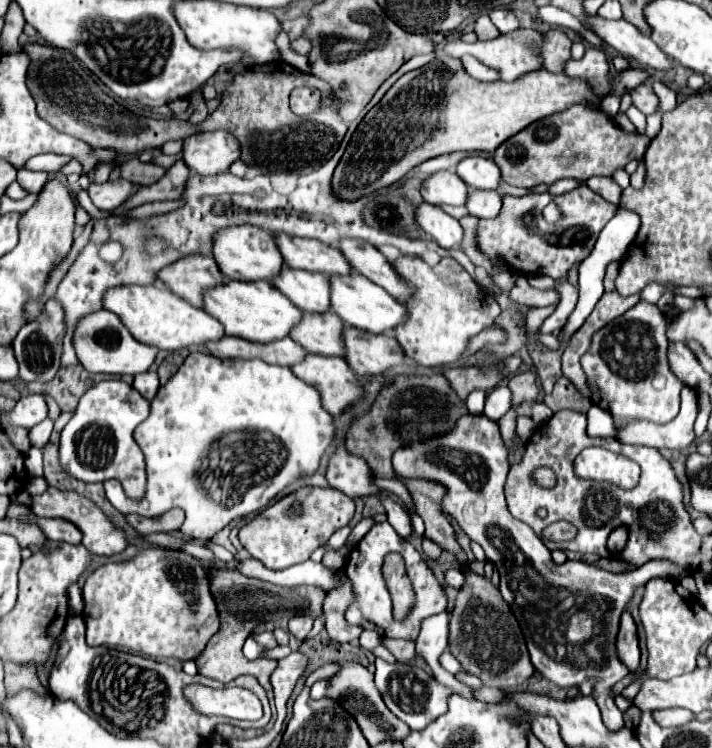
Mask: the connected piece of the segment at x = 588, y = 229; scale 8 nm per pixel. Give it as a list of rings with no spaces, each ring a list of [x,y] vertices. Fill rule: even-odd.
[[[580,186],[572,192],[552,196],[552,194],[528,194],[522,198],[504,196],[502,212],[496,220],[478,222],[478,244],[488,252],[488,256],[500,256],[510,270],[520,274],[542,274],[554,280],[566,280],[572,266],[582,262],[588,252],[592,252],[600,230],[610,218],[614,218],[618,206],[604,200],[600,194],[592,192],[588,186]],[[556,202],[564,212],[564,218],[556,224],[548,224],[542,218],[542,208]]]

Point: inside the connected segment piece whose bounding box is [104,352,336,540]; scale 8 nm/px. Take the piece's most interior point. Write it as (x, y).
(268, 429)

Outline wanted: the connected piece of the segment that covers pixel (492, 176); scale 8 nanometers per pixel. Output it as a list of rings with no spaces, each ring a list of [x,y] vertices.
[[[470,156],[464,158],[458,164],[458,176],[468,184],[468,188],[478,190],[498,190],[500,184],[500,168],[490,160],[482,156]]]

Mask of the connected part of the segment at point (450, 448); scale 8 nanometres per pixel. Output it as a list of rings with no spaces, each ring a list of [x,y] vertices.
[[[462,416],[448,436],[428,440],[428,444],[412,444],[412,448],[400,448],[394,456],[394,468],[396,474],[406,478],[444,482],[448,488],[444,512],[454,516],[470,540],[478,542],[486,558],[498,568],[502,598],[520,622],[536,672],[560,688],[580,686],[588,678],[596,678],[592,698],[602,712],[604,724],[612,730],[622,728],[622,712],[614,704],[612,694],[614,684],[630,674],[616,650],[620,616],[638,586],[654,576],[678,578],[684,570],[668,562],[648,562],[628,574],[614,574],[580,560],[556,564],[532,528],[508,512],[504,498],[508,452],[498,424],[486,416]]]

